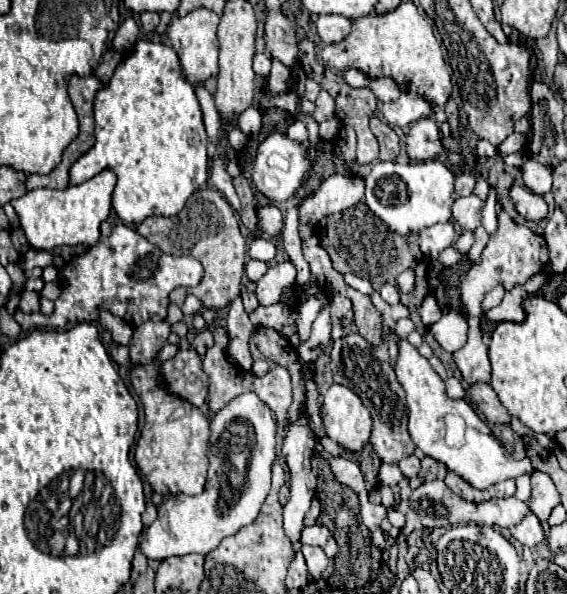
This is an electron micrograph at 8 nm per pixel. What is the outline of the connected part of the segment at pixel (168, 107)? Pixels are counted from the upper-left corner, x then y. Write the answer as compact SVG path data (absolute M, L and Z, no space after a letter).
M150 40L136 42L134 52L118 64L110 84L98 90L94 100L94 118L96 144L72 164L70 184L82 184L100 174L104 168L112 170L118 176L112 206L124 222L140 224L148 216L176 216L184 208L188 196L206 184L208 136L202 122L202 110L194 86L180 72L180 60L174 48L154 44Z

